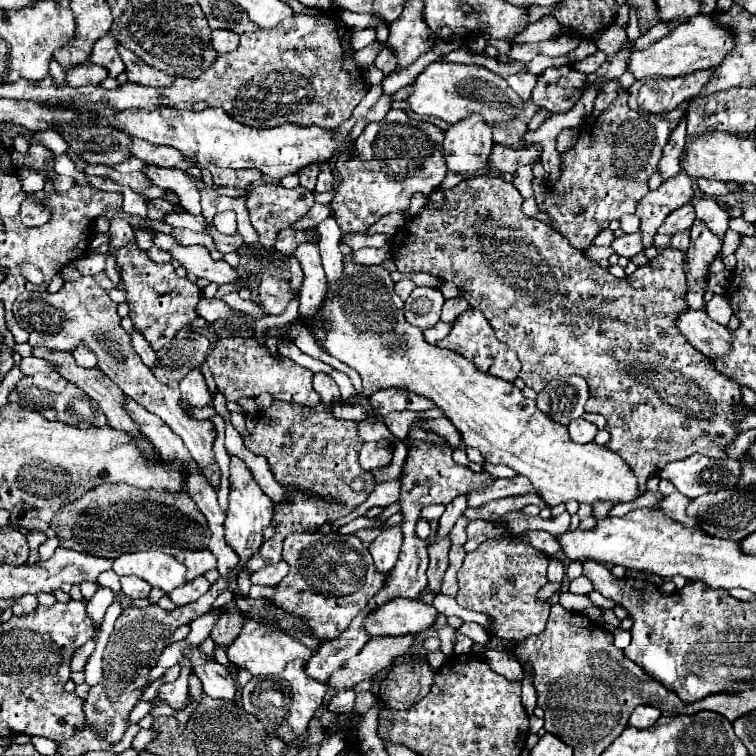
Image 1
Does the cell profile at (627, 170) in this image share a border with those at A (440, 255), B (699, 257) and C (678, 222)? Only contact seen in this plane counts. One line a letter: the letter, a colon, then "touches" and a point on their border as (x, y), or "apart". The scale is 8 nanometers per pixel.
A: touches (566, 238)
B: apart
C: apart

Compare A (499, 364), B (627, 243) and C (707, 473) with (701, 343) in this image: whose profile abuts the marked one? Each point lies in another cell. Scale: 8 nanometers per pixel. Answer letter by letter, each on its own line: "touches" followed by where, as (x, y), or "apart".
A: apart
B: apart
C: apart

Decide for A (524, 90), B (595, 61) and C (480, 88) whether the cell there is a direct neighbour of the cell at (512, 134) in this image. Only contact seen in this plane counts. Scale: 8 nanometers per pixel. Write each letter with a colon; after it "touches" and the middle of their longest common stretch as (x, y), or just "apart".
A: apart
B: apart
C: touches (511, 121)

